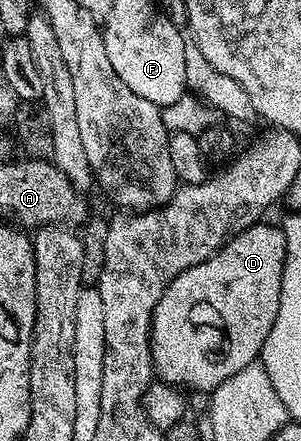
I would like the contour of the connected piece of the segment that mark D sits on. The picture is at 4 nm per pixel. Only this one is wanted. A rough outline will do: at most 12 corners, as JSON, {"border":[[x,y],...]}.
{"border":[[260,222],[161,294],[160,381],[210,394],[260,359],[285,234]]}

